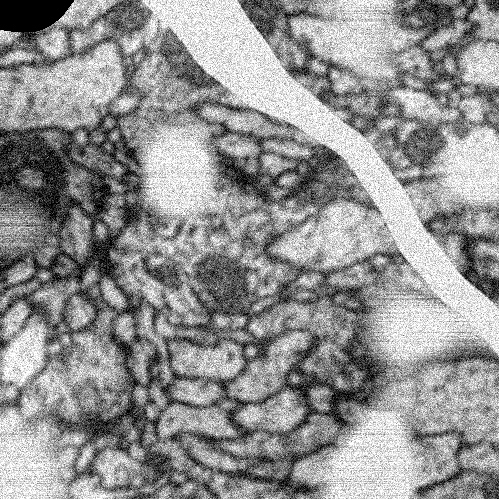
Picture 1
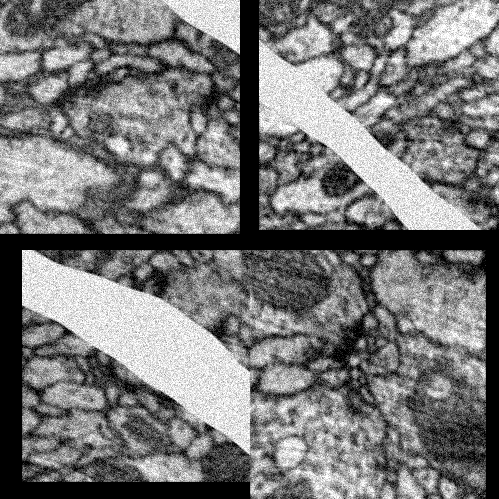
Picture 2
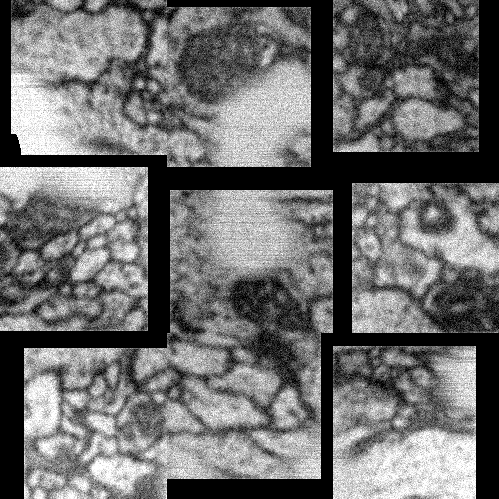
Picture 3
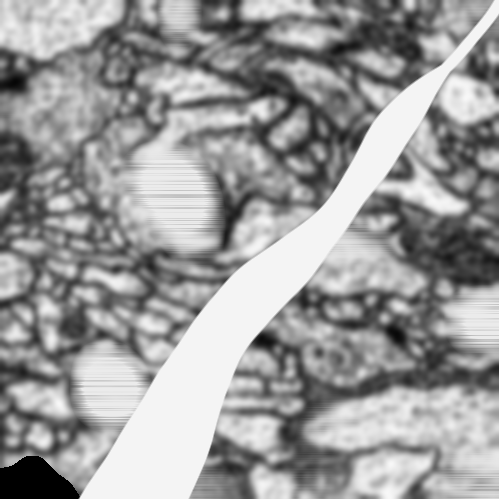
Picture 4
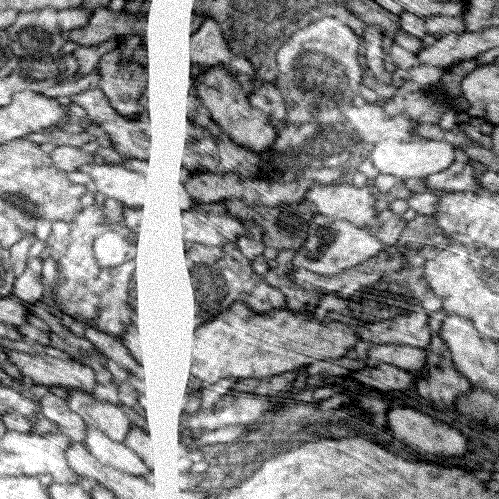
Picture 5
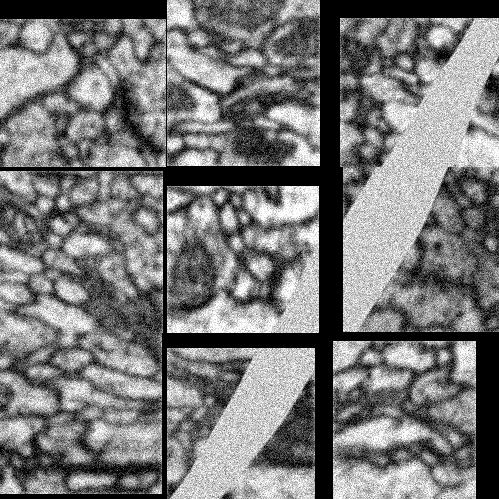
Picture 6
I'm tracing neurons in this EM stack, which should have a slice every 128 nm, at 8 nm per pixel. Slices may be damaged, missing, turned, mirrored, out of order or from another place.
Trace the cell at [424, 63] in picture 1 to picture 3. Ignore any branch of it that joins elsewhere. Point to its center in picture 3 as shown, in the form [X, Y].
[341, 119]

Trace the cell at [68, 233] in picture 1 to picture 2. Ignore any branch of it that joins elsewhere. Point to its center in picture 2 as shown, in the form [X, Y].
[409, 496]

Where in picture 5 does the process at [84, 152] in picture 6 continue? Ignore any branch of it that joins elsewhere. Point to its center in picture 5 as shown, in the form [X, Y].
[117, 182]

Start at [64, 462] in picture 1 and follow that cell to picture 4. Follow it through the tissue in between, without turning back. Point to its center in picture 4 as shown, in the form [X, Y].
[4, 326]

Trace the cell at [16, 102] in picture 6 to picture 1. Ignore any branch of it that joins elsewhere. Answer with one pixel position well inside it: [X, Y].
[75, 92]

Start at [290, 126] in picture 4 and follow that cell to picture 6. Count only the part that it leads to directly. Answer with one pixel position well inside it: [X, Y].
[197, 161]

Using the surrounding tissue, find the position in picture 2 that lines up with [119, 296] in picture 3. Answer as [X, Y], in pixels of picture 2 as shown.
[179, 254]

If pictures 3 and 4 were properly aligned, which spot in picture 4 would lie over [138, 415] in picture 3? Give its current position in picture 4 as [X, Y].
[77, 332]

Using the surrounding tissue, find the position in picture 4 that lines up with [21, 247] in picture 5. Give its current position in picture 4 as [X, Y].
[53, 175]

